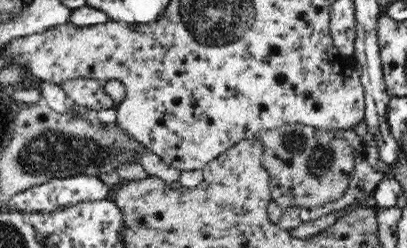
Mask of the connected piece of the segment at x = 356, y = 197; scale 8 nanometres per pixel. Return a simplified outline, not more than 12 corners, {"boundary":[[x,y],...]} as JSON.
{"boundary":[[363,144],[343,195],[321,207],[300,208],[301,221],[368,199],[386,177],[385,162]]}

